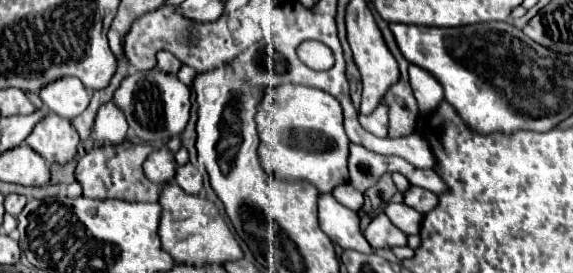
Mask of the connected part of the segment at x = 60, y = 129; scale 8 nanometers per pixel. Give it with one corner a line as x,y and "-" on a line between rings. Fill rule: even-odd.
47,113
25,139
47,163
67,163
77,153
79,135
67,119

